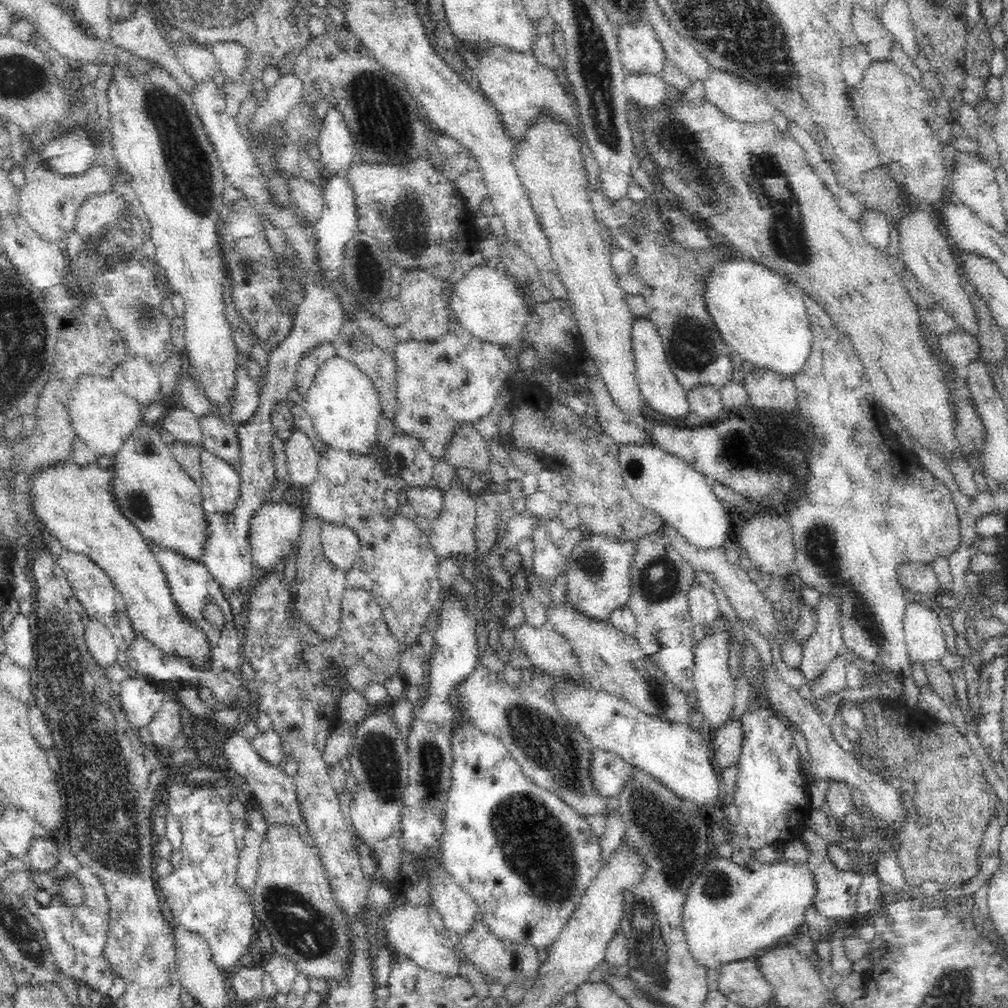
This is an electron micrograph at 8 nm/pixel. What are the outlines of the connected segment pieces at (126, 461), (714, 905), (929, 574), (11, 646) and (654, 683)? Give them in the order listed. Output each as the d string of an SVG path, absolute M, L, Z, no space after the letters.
M141 424L125 442L125 446L114 456L117 465L112 468L118 473L116 486L117 496L120 496L124 513L133 520L153 545L174 552L175 555L195 563L202 563L205 559L206 544L208 544L208 518L203 505L202 489L199 482L191 480L186 472L173 460L169 446L158 435L157 429Z
M712 854L686 896L682 924L687 948L698 966L718 971L725 964L744 960L758 960L775 948L786 945L798 934L810 932L806 928L806 911L815 906L820 883L806 860L780 859L774 862L749 860L744 865Z
M904 560L896 566L896 577L906 592L937 596L936 591L940 589L938 575L930 562Z
M17 615L2 634L5 652L20 668L28 669L34 660L34 635L30 617Z
M555 608L550 613L550 627L574 644L575 653L581 659L581 667L590 678L596 691L604 691L616 696L640 712L673 723L692 725L690 702L686 693L676 690L670 684L664 671L656 668L652 657L646 656L634 637L624 635L608 623L587 623L582 616L576 616L570 608Z

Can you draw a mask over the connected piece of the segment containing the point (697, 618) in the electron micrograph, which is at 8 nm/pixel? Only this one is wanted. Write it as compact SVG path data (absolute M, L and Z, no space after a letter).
M697 581L689 588L689 603L692 621L696 624L704 626L722 618L718 598L710 588L704 587Z

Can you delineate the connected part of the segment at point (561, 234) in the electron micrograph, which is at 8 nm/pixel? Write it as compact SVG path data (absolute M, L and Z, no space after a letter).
M542 120L530 132L530 138L519 143L516 169L549 236L558 276L573 302L584 350L599 371L614 406L633 421L646 424L644 418L650 408L646 406L637 377L638 362L634 349L637 320L626 302L626 291L620 287L619 278L610 268L610 255L604 246L602 228L596 223L590 207L581 145L567 135L567 128L560 123Z

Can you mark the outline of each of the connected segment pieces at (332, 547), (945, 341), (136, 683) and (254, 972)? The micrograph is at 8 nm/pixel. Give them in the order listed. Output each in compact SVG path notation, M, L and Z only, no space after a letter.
M320 522L320 538L324 557L330 567L348 576L356 564L360 543L358 537L342 524Z
M964 332L943 335L938 338L937 346L959 377L966 375L966 366L977 356L979 344Z
M129 676L117 687L117 691L121 709L137 734L162 710L164 693L143 676Z
M237 965L237 969L229 978L229 990L232 996L242 1001L245 1007L253 1003L253 999L262 993L264 968L262 965Z

